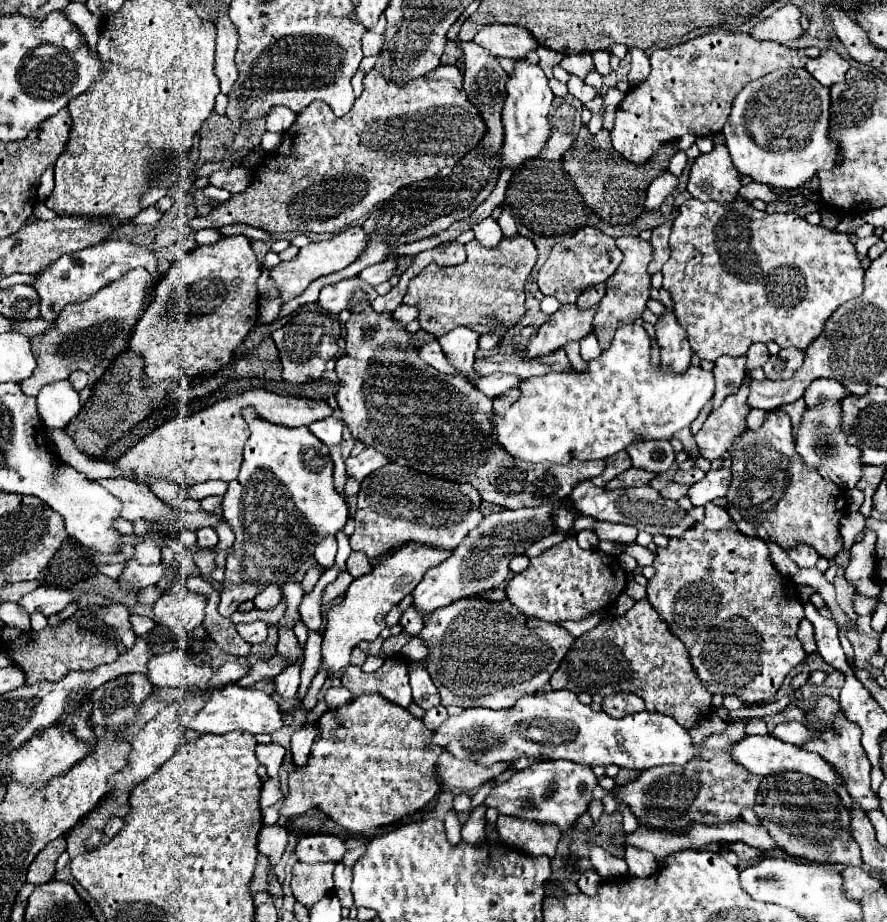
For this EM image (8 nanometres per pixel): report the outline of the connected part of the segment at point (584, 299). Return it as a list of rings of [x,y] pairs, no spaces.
[[[599,285],[599,287],[593,287],[593,289],[585,291],[585,293],[579,297],[577,307],[579,307],[579,309],[589,309],[589,307],[597,305],[597,303],[599,303],[599,299],[603,297],[603,293],[605,293],[605,287],[603,287],[603,285]]]

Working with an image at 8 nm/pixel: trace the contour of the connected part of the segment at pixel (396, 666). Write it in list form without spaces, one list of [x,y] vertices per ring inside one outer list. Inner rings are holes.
[[[389,657],[375,673],[363,673],[361,667],[349,665],[341,677],[341,683],[351,691],[353,697],[367,693],[379,693],[395,705],[403,705],[403,683],[407,673],[407,659]]]

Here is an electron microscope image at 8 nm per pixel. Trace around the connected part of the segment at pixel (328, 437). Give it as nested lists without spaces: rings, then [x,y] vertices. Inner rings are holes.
[[[331,415],[327,419],[321,419],[321,421],[315,421],[313,425],[309,425],[311,433],[321,439],[325,445],[335,445],[339,443],[339,423],[337,419]]]

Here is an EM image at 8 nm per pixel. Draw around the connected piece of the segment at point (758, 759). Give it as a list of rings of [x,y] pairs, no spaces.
[[[767,735],[767,737],[745,737],[743,741],[739,741],[737,745],[733,745],[731,755],[737,763],[741,763],[745,769],[749,769],[753,775],[761,775],[761,777],[769,777],[775,773],[783,773],[783,771],[799,771],[799,773],[807,773],[823,783],[827,783],[829,787],[839,787],[843,785],[843,781],[839,779],[839,775],[833,771],[833,767],[823,761],[817,753],[807,753],[795,745],[777,741],[775,737]]]

